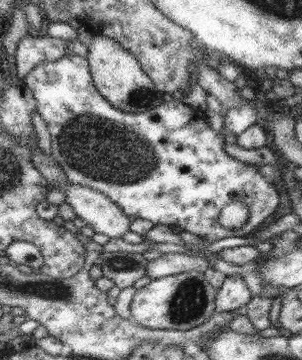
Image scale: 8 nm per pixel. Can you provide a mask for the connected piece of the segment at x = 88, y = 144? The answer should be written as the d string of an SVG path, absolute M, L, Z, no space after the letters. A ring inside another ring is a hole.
M65 54L55 61L35 65L19 79L31 92L36 112L47 125L51 136L52 159L65 172L68 182L89 186L105 194L129 218L139 218L152 224L179 226L210 243L223 237L248 237L275 211L279 195L272 182L267 181L259 168L241 163L224 153L224 137L215 133L204 115L176 99L162 102L141 114L120 111L112 107L92 83L86 58ZM231 201L247 204L249 218L239 230L227 230L217 222L218 214Z

